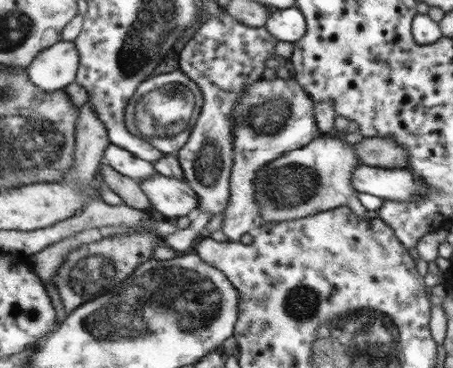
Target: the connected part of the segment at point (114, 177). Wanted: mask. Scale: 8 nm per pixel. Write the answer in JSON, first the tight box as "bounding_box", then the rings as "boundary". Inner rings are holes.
{"bounding_box":[100,162,153,211],"boundary":[[[107,162],[102,165],[100,179],[117,192],[119,196],[122,196],[126,204],[132,209],[147,211],[153,208],[153,201],[145,192],[142,183],[115,170]]]}

